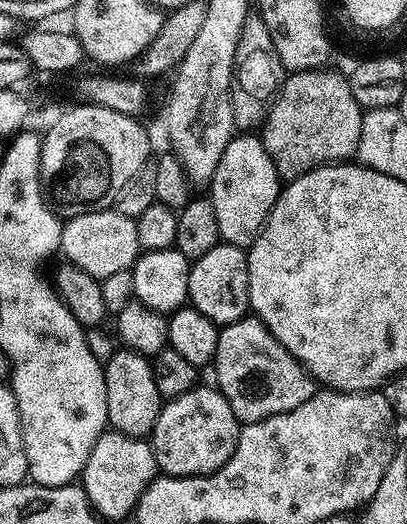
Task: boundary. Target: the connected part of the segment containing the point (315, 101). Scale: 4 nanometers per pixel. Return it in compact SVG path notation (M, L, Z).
M330 67L290 73L283 80L260 129L279 178L289 183L322 165L353 158L360 143L363 112L352 95L349 80L343 74L341 77L333 73Z

